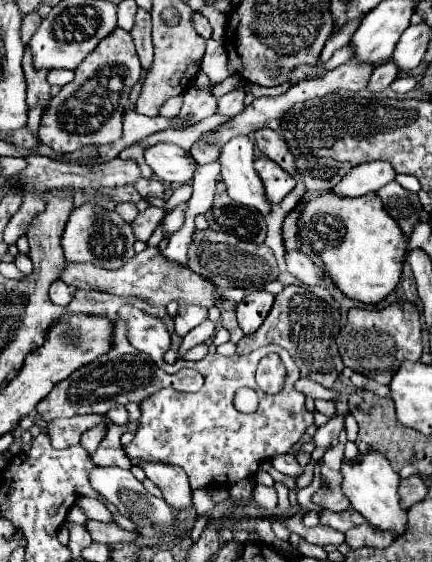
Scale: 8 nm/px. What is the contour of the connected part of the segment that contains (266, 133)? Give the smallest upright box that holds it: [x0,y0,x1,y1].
[255,129,295,175]

